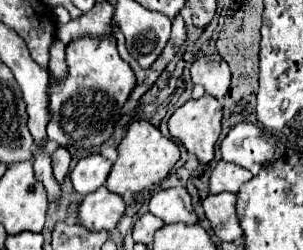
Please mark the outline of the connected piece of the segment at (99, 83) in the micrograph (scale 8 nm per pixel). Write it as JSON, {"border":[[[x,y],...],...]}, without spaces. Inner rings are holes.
{"border":[[[83,36],[79,40],[73,40],[65,48],[65,62],[67,62],[67,76],[63,80],[49,80],[49,112],[51,112],[51,122],[47,124],[47,138],[63,148],[93,148],[101,146],[107,142],[113,134],[113,122],[121,114],[123,104],[127,102],[131,90],[137,84],[137,78],[131,70],[131,66],[121,60],[115,44],[115,36],[103,36],[103,38],[93,38],[93,36]]]}

